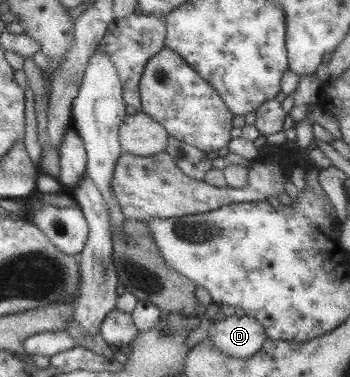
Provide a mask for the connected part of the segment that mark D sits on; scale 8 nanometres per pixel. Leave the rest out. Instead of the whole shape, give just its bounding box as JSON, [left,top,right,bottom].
[207,316,267,358]

